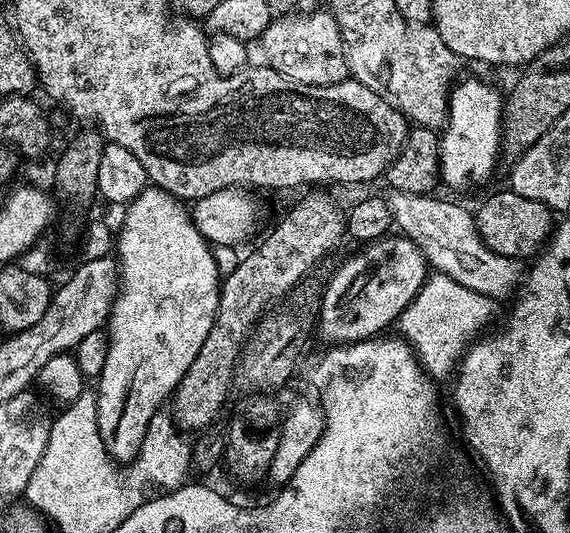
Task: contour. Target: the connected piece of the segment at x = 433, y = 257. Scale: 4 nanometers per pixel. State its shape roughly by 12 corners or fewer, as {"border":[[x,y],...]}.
{"border":[[392,191],[399,234],[433,272],[510,298],[521,264],[484,242],[471,210]]}

